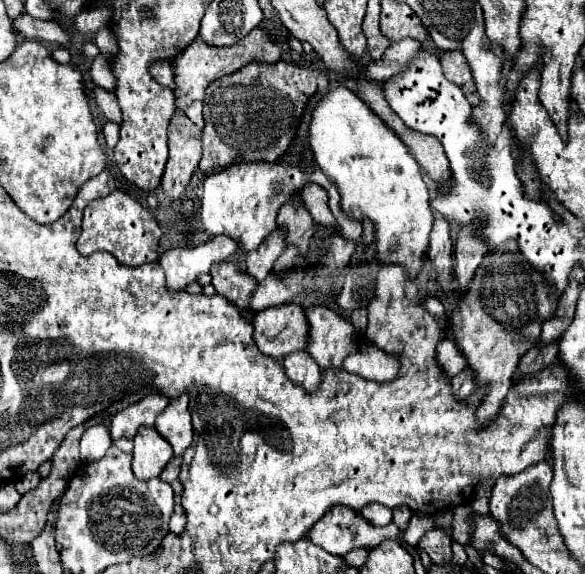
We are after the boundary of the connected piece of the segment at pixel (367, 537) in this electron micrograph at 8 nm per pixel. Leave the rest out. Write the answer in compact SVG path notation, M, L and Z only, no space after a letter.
M346 506L330 508L312 528L308 538L330 554L346 556L360 546L378 546L384 540L398 540L396 524L376 528L358 512Z

